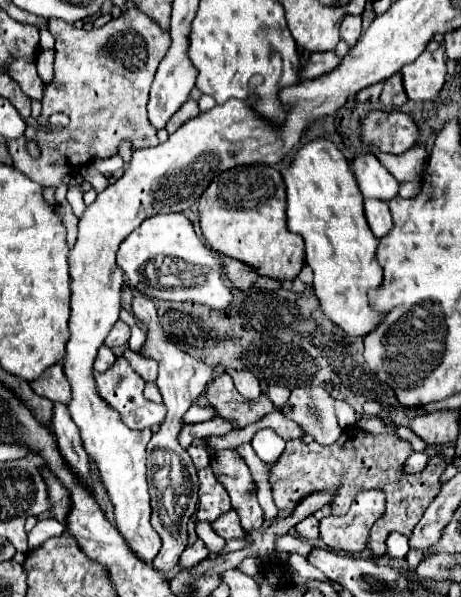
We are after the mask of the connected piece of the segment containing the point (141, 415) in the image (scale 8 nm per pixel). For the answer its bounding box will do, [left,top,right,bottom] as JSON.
[95,357,165,429]

